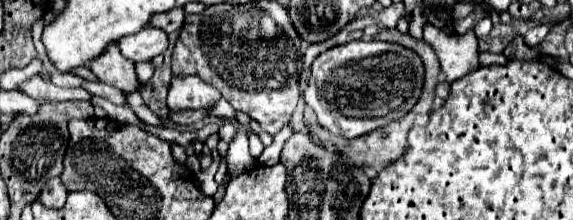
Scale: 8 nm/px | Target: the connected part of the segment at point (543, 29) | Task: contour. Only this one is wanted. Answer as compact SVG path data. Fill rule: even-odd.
M541 24L534 28L531 28L524 36L524 41L528 46L535 46L541 42L548 31L552 27L552 24Z

